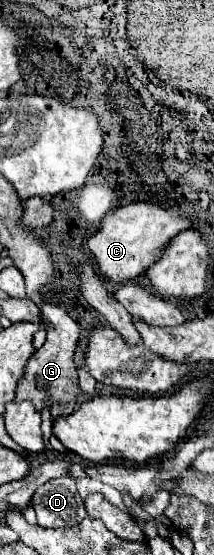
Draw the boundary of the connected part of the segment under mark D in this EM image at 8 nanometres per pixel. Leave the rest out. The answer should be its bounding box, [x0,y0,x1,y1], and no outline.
[32,476,86,528]

